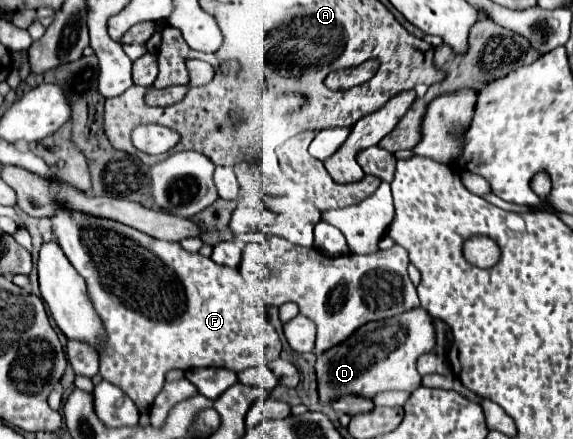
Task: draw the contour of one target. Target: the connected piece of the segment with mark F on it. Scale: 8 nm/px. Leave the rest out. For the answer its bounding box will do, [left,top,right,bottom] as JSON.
[51,204,281,414]

